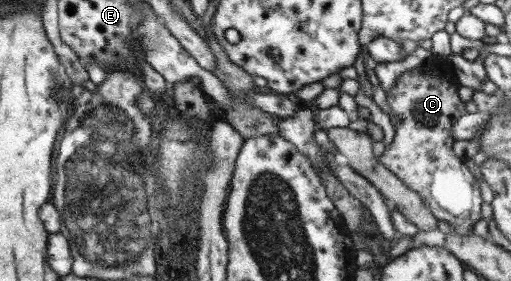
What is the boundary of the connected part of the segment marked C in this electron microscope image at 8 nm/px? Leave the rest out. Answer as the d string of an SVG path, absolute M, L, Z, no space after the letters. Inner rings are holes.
M431 58L431 62L403 72L391 90L386 93L386 100L392 109L393 116L389 115L389 117L394 126L395 135L390 146L379 159L387 168L391 169L391 172L397 174L397 178L400 178L405 186L417 193L435 218L439 221L447 221L451 225L451 232L464 236L473 234L473 225L481 219L480 181L471 174L466 160L455 155L452 147L456 140L455 135L451 133L451 128L453 128L454 122L467 112L465 102L457 93L460 85L453 78L445 58Z

